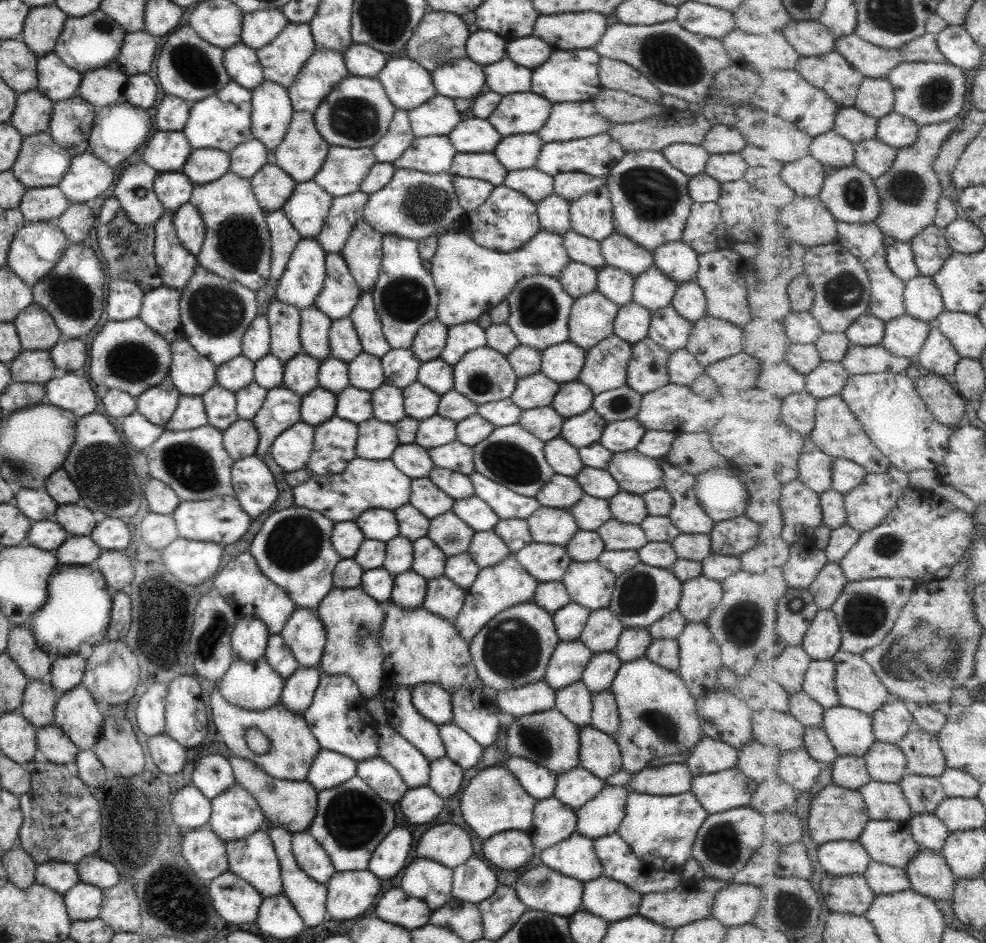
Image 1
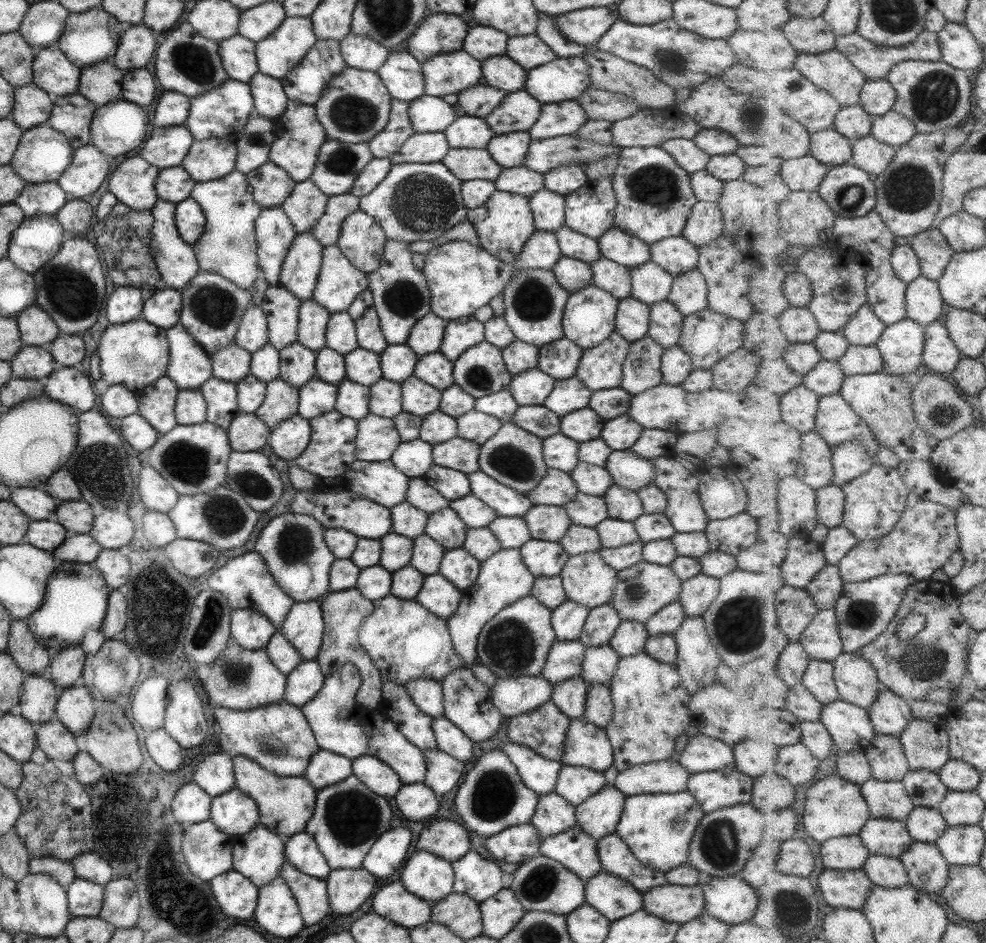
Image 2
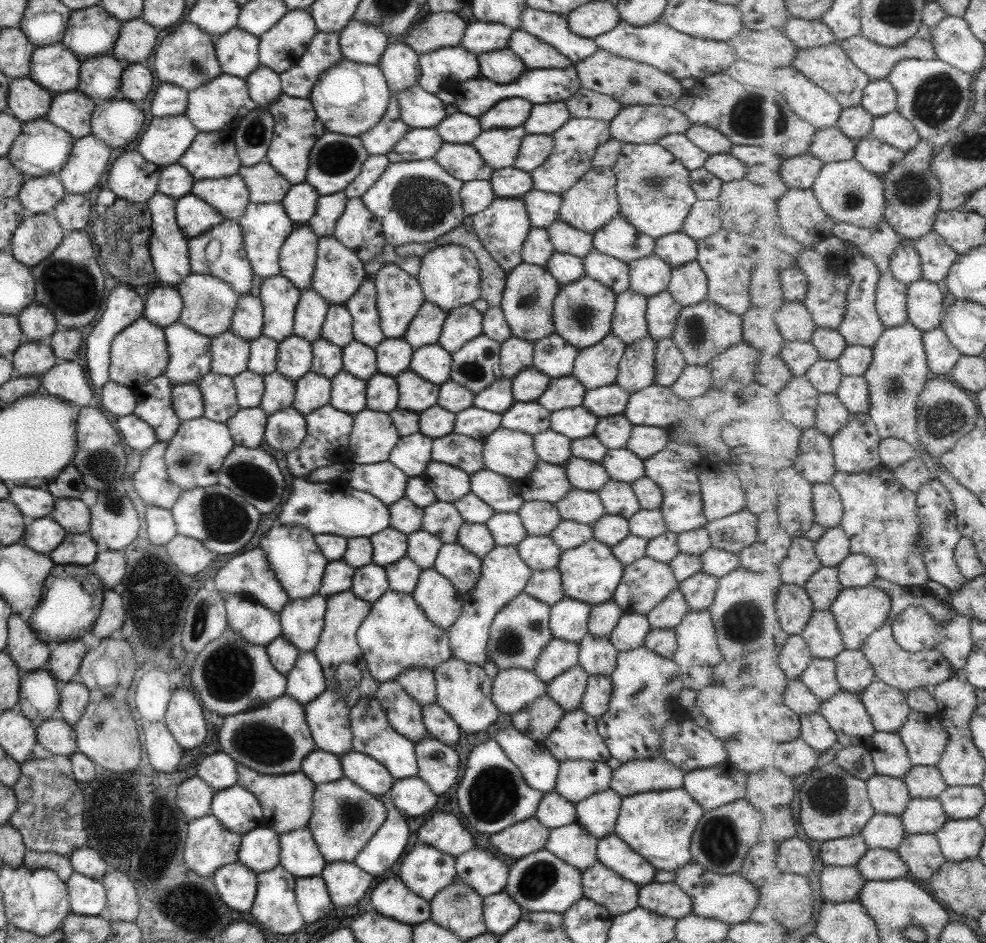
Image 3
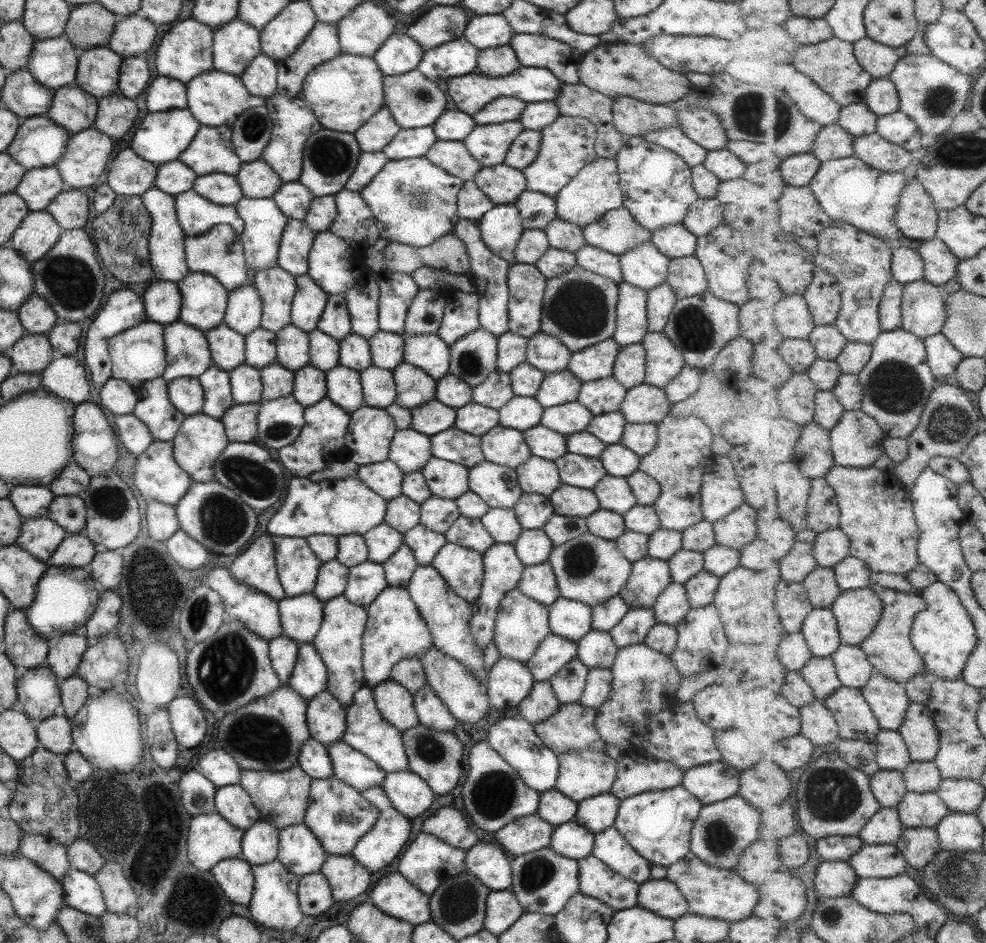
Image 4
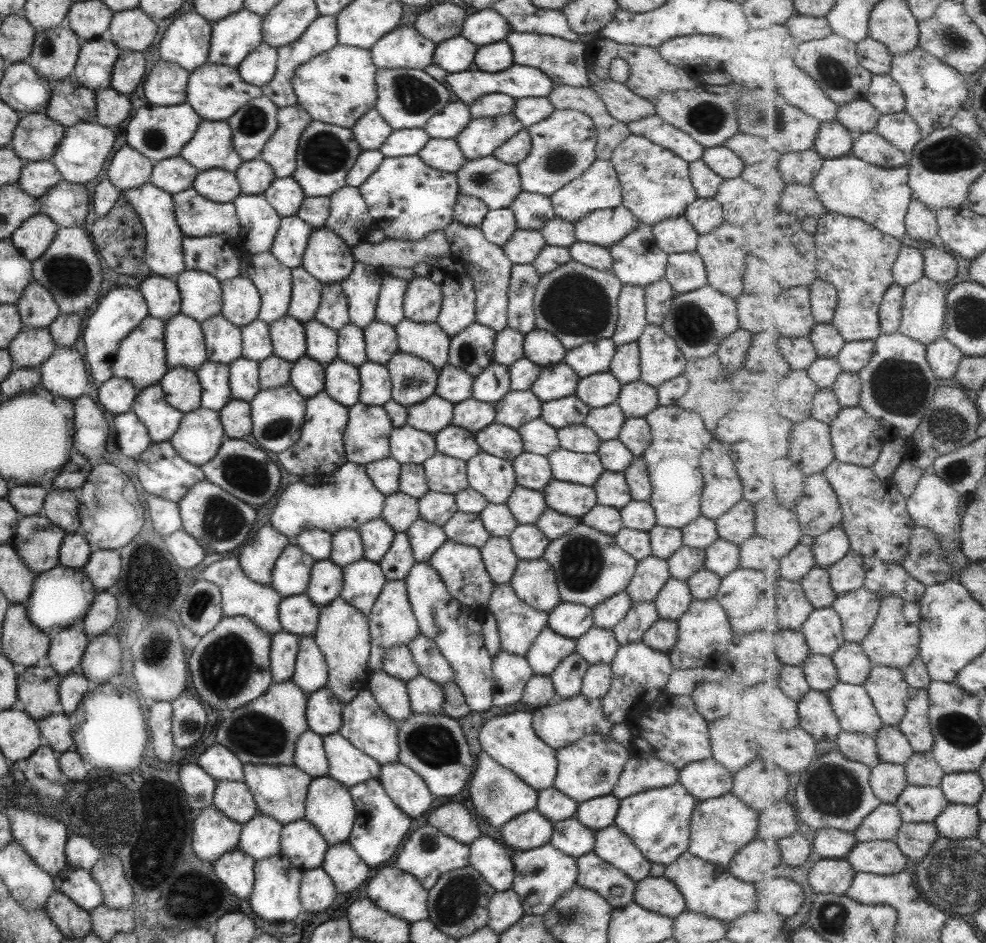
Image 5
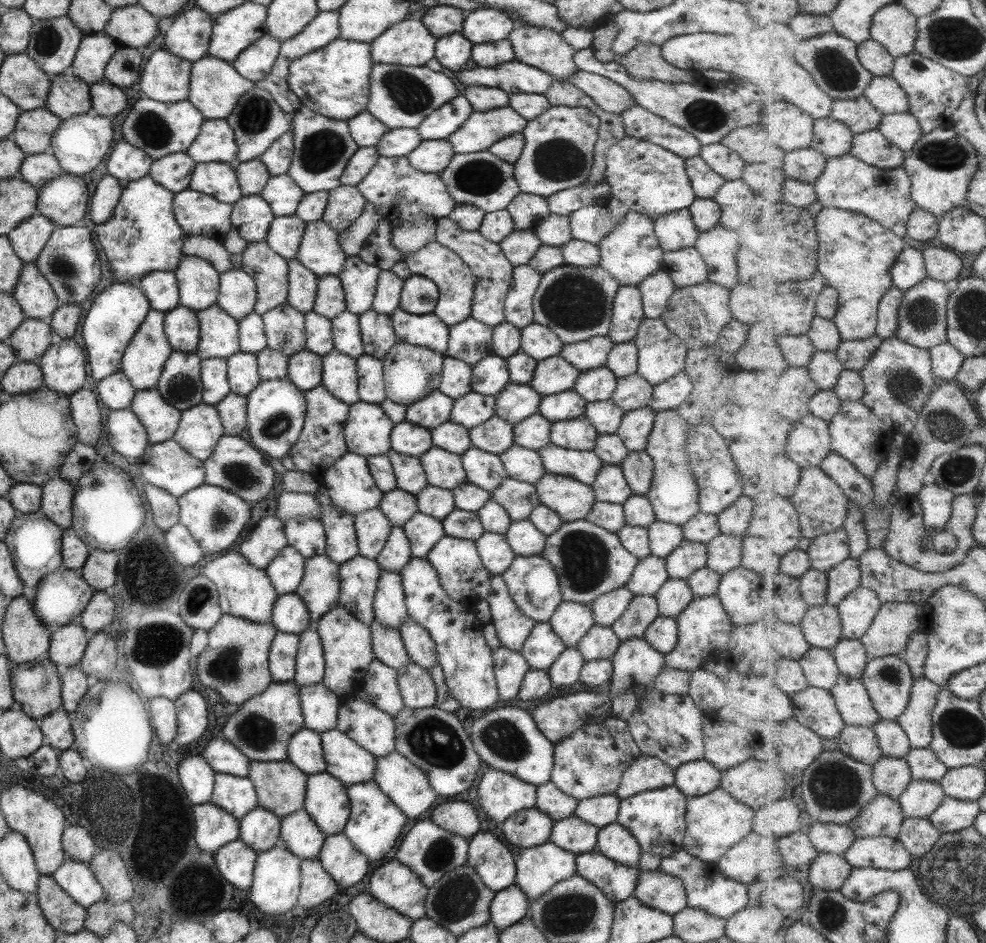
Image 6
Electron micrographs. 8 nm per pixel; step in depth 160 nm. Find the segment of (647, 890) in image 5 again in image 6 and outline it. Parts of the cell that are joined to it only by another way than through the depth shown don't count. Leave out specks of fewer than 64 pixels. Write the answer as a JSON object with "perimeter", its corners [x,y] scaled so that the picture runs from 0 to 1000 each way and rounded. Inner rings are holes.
{"perimeter":[[[669,923],[649,924],[641,950],[652,960],[681,971],[696,962],[692,935]]]}

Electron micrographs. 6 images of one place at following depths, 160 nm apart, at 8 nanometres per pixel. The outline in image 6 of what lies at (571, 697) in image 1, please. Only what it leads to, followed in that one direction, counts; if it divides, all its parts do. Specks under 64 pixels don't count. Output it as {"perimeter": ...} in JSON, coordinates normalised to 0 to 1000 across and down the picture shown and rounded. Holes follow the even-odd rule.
{"perimeter":[[[573,687],[554,712],[559,727],[579,727],[579,725],[583,725],[591,704],[591,698],[583,687]]]}

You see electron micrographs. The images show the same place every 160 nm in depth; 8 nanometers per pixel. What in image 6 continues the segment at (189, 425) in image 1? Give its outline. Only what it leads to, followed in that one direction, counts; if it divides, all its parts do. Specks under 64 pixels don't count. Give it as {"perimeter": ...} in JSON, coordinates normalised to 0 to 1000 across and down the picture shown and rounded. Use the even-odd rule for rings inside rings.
{"perimeter":[[[177,372],[166,384],[157,410],[171,431],[185,436],[205,426],[203,384],[196,373]]]}

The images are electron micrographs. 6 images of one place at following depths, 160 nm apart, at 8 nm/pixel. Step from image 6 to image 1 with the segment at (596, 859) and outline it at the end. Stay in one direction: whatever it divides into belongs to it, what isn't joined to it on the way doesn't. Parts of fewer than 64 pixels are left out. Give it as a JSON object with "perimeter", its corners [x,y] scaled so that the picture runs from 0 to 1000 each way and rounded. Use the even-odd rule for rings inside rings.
{"perimeter":[[[612,929],[590,936],[590,965],[603,969],[616,979],[646,970],[650,948]]]}

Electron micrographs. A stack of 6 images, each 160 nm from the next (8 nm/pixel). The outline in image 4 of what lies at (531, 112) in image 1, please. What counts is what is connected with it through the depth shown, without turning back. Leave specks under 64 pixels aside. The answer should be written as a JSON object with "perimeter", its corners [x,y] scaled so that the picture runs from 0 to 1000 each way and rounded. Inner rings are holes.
{"perimeter":[[[501,104],[479,124],[486,134],[525,128],[533,109],[522,104]]]}

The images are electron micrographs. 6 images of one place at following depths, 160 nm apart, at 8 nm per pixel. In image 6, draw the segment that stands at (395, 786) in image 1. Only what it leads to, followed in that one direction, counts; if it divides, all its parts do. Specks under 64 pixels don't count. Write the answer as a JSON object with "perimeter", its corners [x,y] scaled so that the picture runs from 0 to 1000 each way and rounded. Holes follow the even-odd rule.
{"perimeter":[[[340,772],[325,777],[325,788],[331,810],[330,820],[346,829],[348,834],[354,835],[355,832],[377,827],[381,804],[365,791],[362,791],[347,775]]]}

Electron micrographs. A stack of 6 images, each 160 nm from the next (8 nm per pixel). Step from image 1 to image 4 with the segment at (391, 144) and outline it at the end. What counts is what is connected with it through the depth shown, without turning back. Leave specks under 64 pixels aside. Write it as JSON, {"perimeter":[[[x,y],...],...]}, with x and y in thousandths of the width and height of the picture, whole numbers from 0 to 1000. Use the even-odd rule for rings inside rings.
{"perimeter":[[[386,113],[372,129],[369,129],[359,141],[365,162],[384,161],[405,140],[406,134],[397,120]]]}

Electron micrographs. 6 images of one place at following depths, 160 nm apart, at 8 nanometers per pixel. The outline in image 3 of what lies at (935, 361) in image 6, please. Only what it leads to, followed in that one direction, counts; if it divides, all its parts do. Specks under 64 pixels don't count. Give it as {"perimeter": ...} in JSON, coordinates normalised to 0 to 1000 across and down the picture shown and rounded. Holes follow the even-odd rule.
{"perimeter":[[[955,347],[937,352],[943,392],[949,399],[962,398],[978,376],[960,356]]]}

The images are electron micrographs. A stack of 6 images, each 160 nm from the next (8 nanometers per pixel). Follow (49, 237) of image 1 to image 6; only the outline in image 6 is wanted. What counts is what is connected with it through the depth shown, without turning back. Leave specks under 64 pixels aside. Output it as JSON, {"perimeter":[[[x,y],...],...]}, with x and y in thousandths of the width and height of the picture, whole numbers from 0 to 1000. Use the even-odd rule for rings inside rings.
{"perimeter":[[[34,227],[11,244],[6,251],[17,274],[24,279],[33,279],[55,242],[48,231]]]}

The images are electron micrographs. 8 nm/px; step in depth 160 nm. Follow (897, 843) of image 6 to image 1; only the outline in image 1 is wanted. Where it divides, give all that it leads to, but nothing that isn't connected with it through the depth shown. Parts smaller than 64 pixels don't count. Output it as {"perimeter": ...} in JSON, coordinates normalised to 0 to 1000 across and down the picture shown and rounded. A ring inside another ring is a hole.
{"perimeter":[[[885,912],[876,930],[887,948],[906,948],[925,943],[919,922]]]}

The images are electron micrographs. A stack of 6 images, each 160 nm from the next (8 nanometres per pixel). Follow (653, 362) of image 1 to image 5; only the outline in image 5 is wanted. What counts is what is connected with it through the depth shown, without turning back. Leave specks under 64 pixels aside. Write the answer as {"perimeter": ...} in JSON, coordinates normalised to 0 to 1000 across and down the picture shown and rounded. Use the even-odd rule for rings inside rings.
{"perimeter":[[[640,363],[625,366],[624,375],[621,378],[617,394],[631,408],[646,403],[649,398],[647,365]]]}

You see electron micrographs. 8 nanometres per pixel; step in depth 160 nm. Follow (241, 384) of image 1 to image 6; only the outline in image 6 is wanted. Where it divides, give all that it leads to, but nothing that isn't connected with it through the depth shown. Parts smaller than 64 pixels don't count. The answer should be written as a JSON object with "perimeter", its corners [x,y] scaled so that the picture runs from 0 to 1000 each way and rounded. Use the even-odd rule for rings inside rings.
{"perimeter":[[[220,322],[197,330],[202,345],[202,361],[198,375],[209,380],[232,380],[242,372],[241,340],[226,331]]]}

